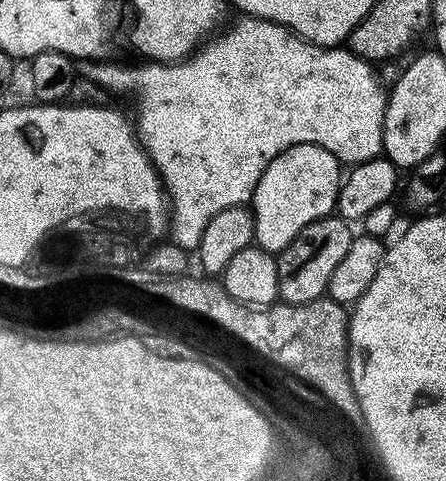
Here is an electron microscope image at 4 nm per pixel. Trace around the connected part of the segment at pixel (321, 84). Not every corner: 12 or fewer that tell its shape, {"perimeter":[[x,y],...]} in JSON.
{"perimeter":[[239,17],[178,63],[82,64],[198,248],[298,143],[383,155],[346,46]]}

